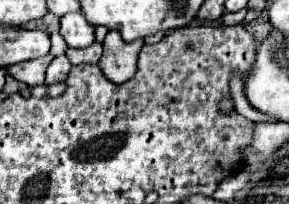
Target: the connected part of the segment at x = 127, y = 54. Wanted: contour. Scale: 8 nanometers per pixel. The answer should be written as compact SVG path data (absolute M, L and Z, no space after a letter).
M109 30L103 42L103 56L99 60L101 72L115 84L123 84L135 76L137 56L143 48L143 40L125 42L117 30Z

